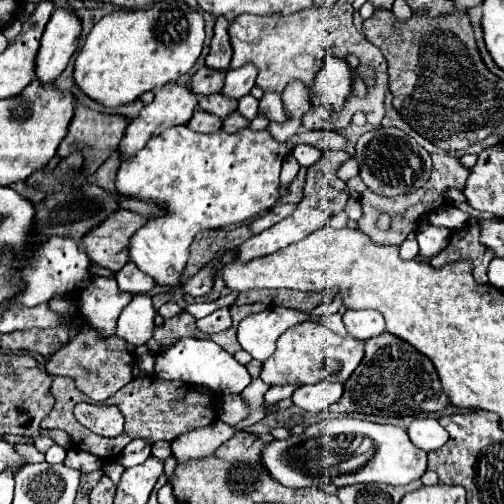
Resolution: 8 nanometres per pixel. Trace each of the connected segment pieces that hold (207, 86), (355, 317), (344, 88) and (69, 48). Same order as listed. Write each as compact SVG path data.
M202 67L198 73L194 73L188 87L190 87L190 91L194 91L194 95L212 95L222 89L224 75L226 73L222 73L222 71L212 71L208 67Z
M374 309L346 311L342 315L342 321L344 321L348 335L352 335L354 339L360 339L360 341L366 341L370 337L384 333L384 317Z
M328 57L324 69L314 79L312 97L330 109L342 109L346 97L352 93L352 75L344 59Z
M56 9L46 25L46 31L36 53L36 79L46 85L52 83L68 65L72 53L78 47L80 37L80 19L66 11Z

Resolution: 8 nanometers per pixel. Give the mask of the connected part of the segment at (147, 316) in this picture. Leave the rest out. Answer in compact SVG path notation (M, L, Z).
M134 295L118 319L116 335L134 345L146 345L154 331L154 307L150 295Z

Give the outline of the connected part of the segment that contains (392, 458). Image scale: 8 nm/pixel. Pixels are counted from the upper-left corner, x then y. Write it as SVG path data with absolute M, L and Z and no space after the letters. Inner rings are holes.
M334 417L328 421L318 421L310 425L302 435L290 435L284 441L270 441L262 449L262 467L270 471L272 479L286 487L304 489L320 487L332 483L336 487L346 487L354 483L390 483L390 485L408 485L414 479L420 479L426 473L426 453L412 445L408 433L402 427L378 425L370 421L360 421L354 417Z

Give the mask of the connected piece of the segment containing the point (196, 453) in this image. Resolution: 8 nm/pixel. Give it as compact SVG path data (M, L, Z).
M222 421L212 423L204 429L194 429L186 435L180 435L172 441L172 453L178 457L178 461L186 459L199 459L212 454L216 447L220 447L224 441L232 439L234 429Z

